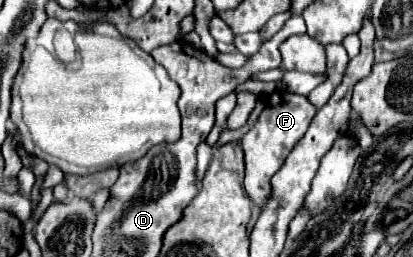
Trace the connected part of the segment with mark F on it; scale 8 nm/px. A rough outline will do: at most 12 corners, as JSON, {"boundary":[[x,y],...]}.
{"boundary":[[274,92],[242,140],[244,188],[264,208],[272,176],[316,108]]}

